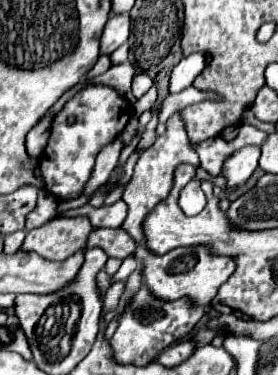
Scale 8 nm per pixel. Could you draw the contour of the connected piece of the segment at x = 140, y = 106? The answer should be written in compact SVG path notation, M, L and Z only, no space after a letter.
M153 85L139 100L133 105L132 117L138 119L146 110L152 109L158 97L157 87Z

